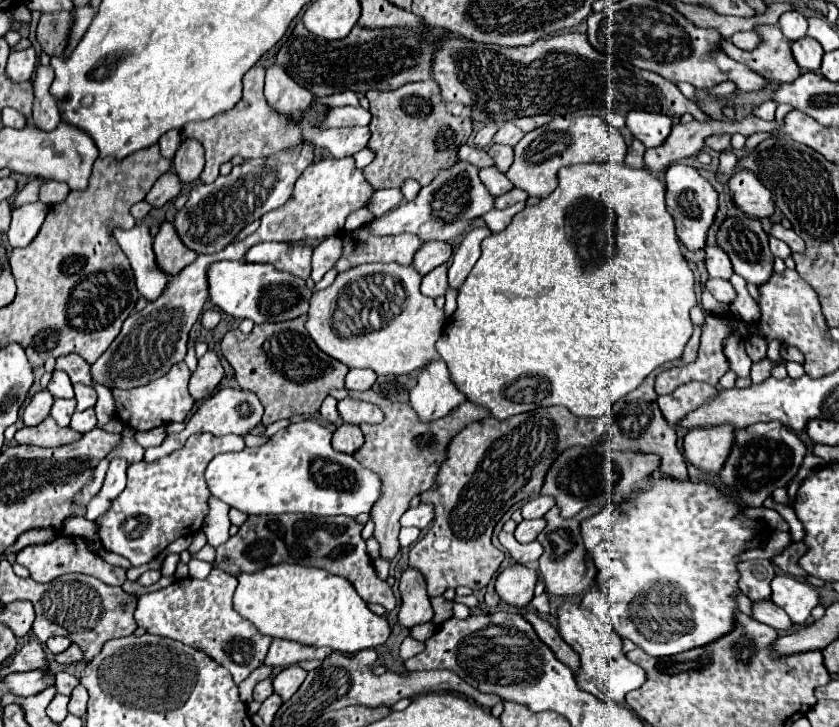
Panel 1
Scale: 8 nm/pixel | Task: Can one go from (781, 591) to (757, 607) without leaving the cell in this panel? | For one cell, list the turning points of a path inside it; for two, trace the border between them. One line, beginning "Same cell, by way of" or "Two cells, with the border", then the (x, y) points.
Two cells, with the border (771, 599), (774, 604), (782, 608), (790, 617), (793, 625)

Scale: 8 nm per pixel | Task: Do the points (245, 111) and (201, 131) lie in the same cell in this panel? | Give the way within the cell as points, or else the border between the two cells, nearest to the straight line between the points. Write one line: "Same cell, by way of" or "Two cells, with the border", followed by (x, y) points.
Same cell, by way of (222, 122)

